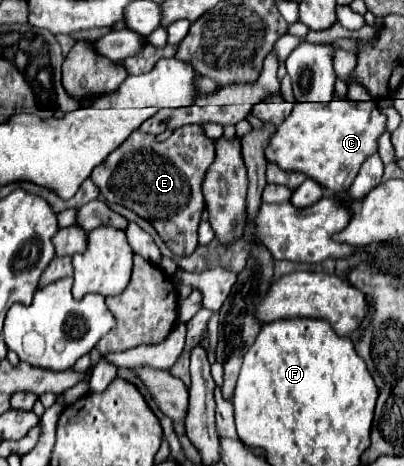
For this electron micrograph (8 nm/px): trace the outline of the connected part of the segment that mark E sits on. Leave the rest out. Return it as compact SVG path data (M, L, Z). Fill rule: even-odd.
M187 124L183 128L177 128L163 142L157 142L155 136L137 130L117 150L113 150L99 166L93 168L91 180L99 186L107 202L123 204L125 208L133 210L135 214L151 222L175 256L191 256L193 250L197 248L197 226L201 222L201 212L205 208L201 182L213 160L215 160L215 142L205 136L201 124Z

